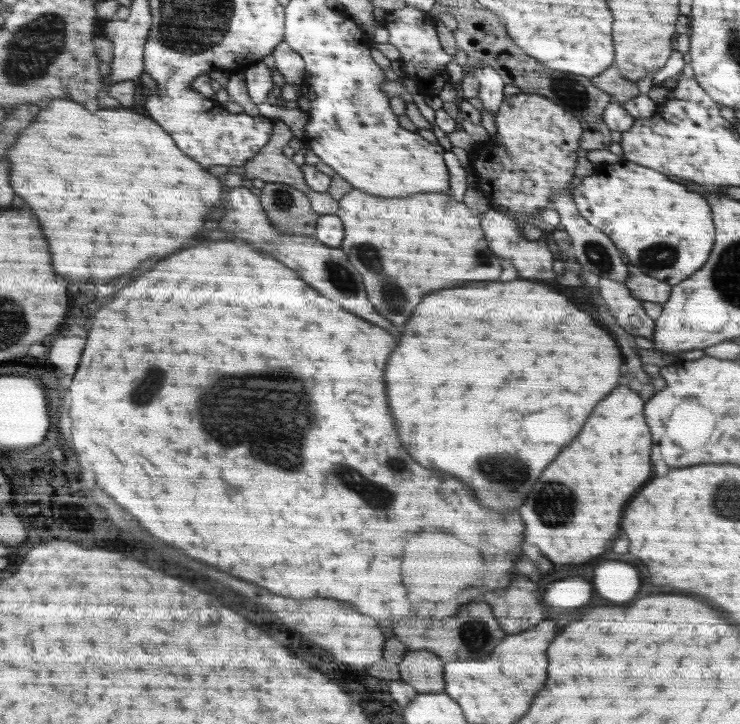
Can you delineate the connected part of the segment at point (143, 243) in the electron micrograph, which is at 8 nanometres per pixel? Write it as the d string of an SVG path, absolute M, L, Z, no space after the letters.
M56 99L52 108L40 114L40 122L36 122L36 126L30 126L24 132L24 138L20 137L20 144L16 144L10 150L10 156L7 158L12 162L12 168L14 168L16 192L28 200L32 210L44 222L44 230L48 230L48 238L52 242L52 254L56 254L56 270L60 270L60 274L66 274L66 276L76 274L78 280L110 282L116 276L134 272L148 258L164 258L168 254L174 254L170 250L182 250L188 244L188 240L198 238L208 214L214 212L222 202L222 184L212 174L208 174L196 160L192 160L182 150L178 150L170 134L166 134L154 120L142 114L136 114L126 107L106 108L106 110L98 110L92 114L88 112L84 104L78 104L74 100Z

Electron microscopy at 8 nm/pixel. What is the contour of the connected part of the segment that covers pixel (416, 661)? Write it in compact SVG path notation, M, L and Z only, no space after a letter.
M408 650L397 665L401 680L418 693L443 692L446 689L445 662L433 652Z

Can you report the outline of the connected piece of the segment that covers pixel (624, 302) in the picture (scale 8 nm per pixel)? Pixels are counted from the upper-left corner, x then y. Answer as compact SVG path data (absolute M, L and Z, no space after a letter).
M600 278L599 282L600 294L606 306L612 310L616 322L633 337L644 336L652 339L655 320L646 315L642 307L643 302L632 295L624 283L608 278Z

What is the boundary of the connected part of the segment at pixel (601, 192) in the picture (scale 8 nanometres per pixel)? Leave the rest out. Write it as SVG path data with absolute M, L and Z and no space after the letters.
M626 158L610 165L608 174L600 174L600 171L578 180L578 185L572 192L579 213L592 226L604 230L604 234L612 234L612 242L620 246L620 252L628 256L629 264L632 264L645 274L670 284L678 285L686 280L696 270L700 270L708 257L715 242L714 212L706 198L700 193L688 192L682 184L668 180L668 176L652 170L647 166L630 164Z

